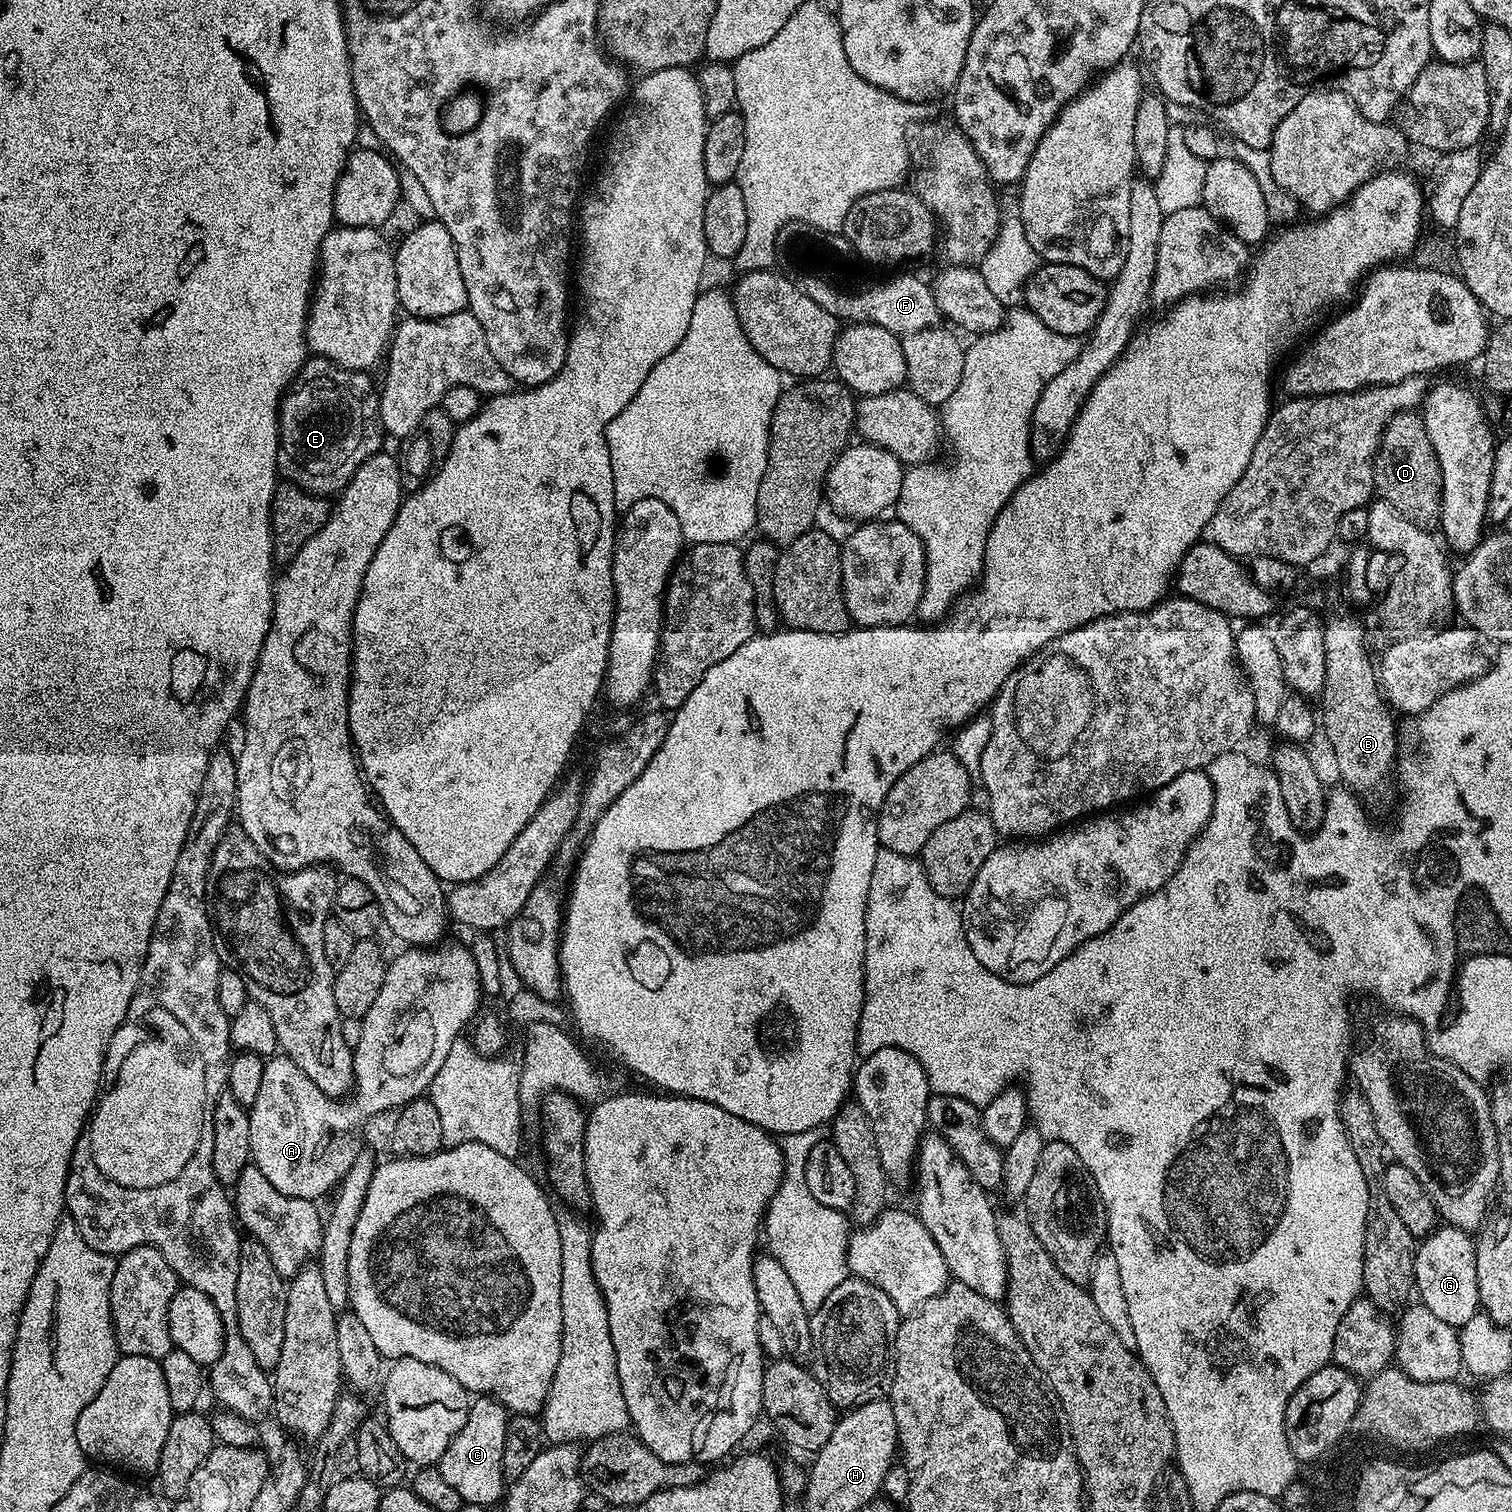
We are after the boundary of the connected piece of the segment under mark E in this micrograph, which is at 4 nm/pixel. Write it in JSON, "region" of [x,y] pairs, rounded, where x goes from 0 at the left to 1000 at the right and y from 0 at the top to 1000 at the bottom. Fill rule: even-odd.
{"region":[[[222,245],[220,247],[220,249],[202,248],[195,256],[188,260],[185,265],[185,294],[183,306],[185,314],[190,319],[196,320],[206,328],[215,329],[227,325],[228,322],[234,316],[238,306],[252,298],[253,294],[251,293],[255,291],[251,282],[250,257],[249,255],[246,255],[246,251],[243,249],[245,248],[243,245]]]}

